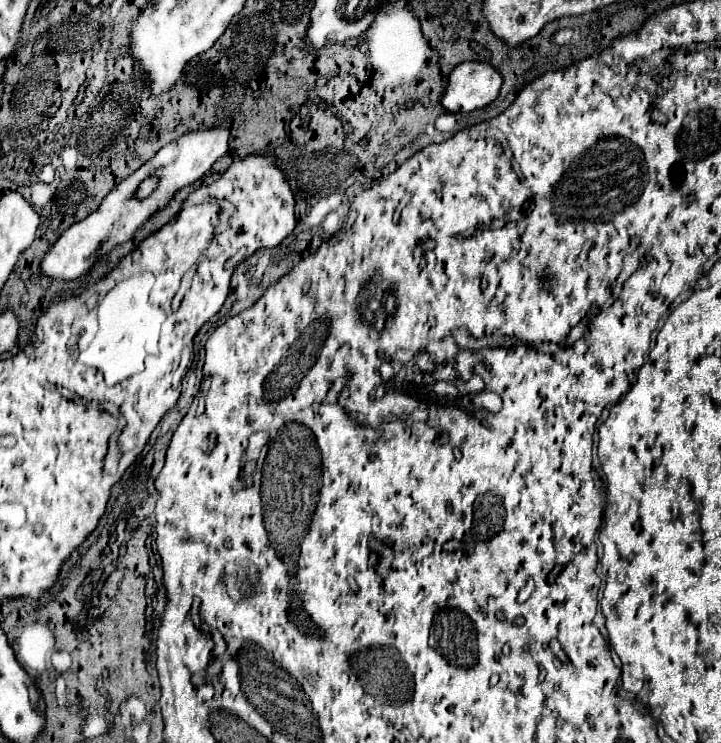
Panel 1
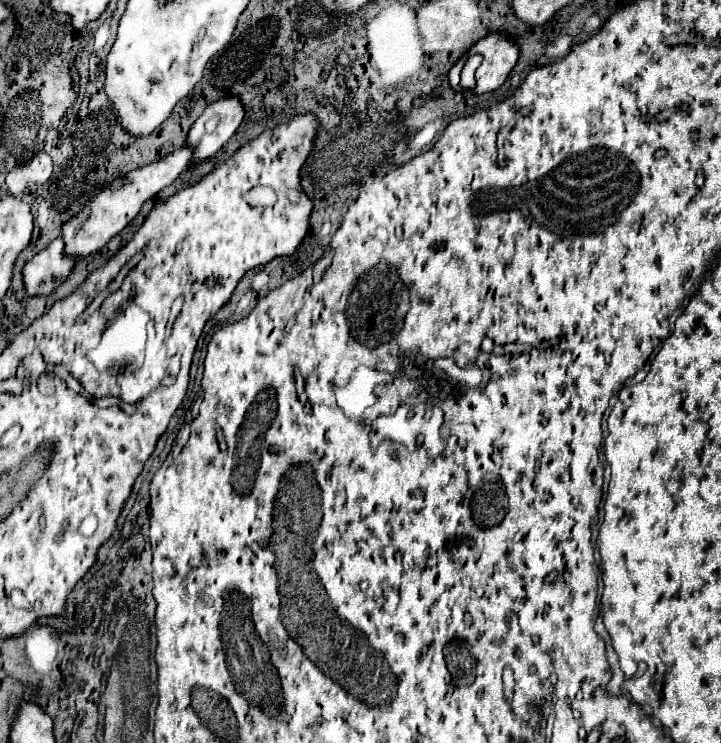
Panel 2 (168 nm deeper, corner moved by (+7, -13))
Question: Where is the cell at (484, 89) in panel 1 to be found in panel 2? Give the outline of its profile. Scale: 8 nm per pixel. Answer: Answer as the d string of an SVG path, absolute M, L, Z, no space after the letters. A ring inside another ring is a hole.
M490 32L484 38L480 38L450 70L450 86L456 88L460 84L460 72L466 64L466 60L480 52L484 56L482 64L476 70L476 94L484 94L490 90L496 90L504 84L510 70L516 66L520 58L520 48L516 40L504 32Z

